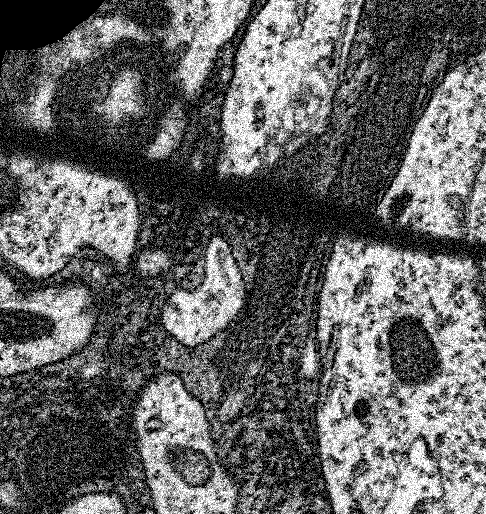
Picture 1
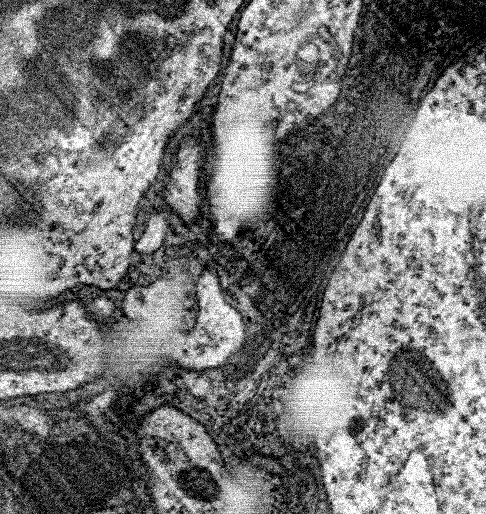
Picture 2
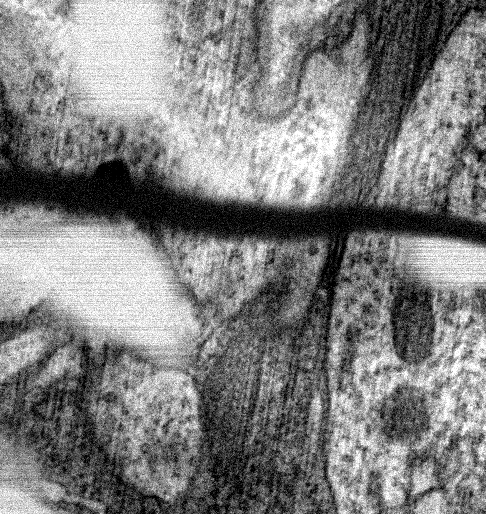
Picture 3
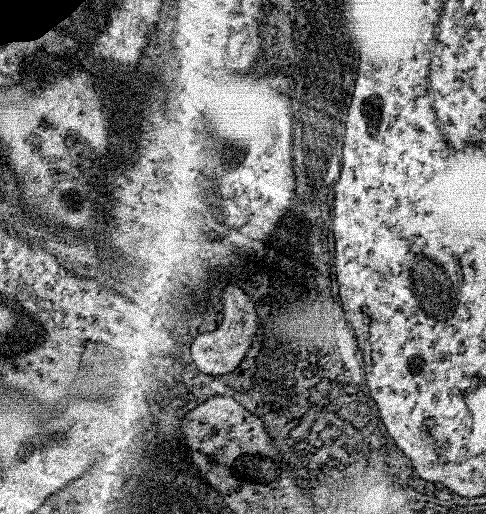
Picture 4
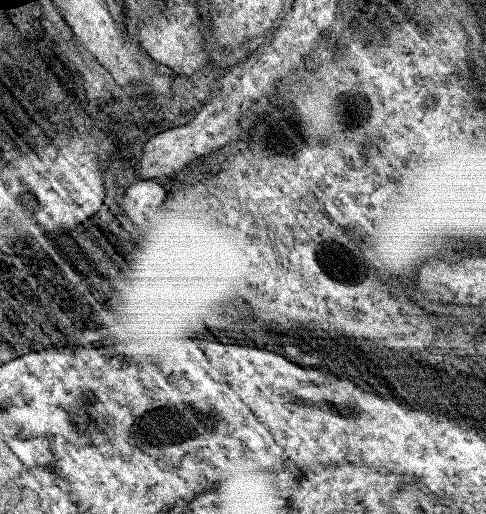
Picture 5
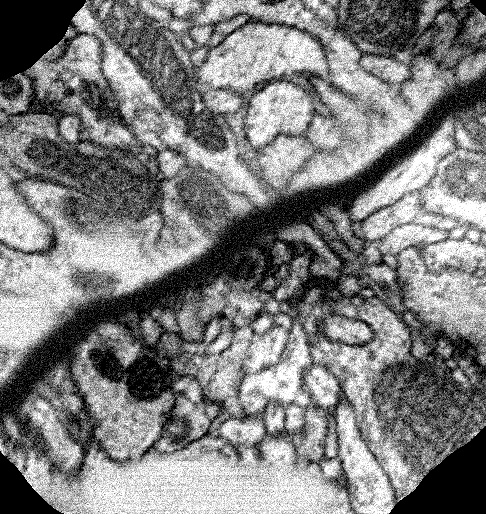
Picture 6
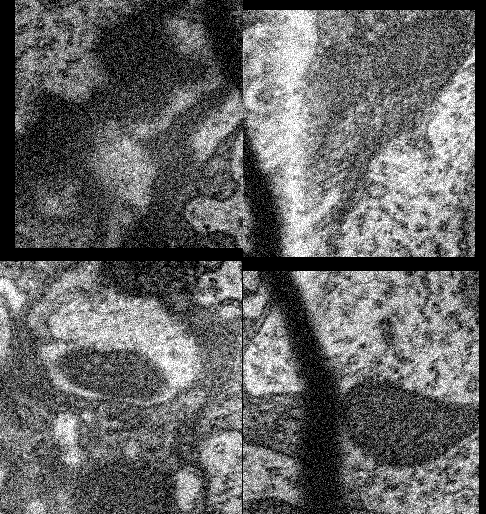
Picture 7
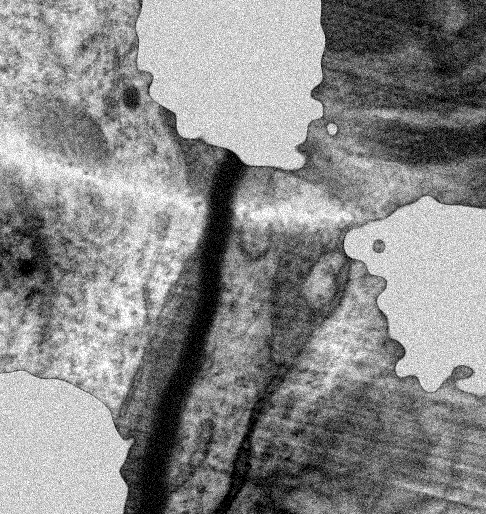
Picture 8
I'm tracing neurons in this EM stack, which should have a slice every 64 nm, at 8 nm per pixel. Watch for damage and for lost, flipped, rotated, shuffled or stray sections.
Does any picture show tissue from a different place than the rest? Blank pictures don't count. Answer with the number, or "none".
6

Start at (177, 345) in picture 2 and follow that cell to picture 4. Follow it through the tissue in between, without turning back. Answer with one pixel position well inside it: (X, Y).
(218, 353)

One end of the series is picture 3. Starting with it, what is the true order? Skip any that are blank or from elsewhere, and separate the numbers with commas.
3, 5, 4, 1, 2, 8, 7

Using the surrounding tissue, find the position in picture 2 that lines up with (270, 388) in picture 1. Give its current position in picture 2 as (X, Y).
(266, 409)

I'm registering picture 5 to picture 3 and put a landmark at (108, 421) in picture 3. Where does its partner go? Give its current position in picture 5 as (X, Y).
(51, 132)

